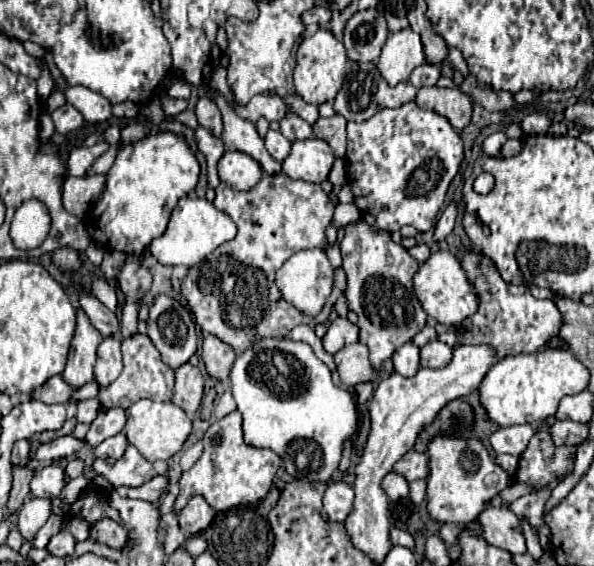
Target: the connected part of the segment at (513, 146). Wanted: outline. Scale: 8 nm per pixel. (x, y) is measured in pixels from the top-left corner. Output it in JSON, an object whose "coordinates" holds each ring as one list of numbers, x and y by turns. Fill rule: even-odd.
{"coordinates":[[508,139,503,145,498,158,508,158,519,154,523,148,523,141,518,139]]}

